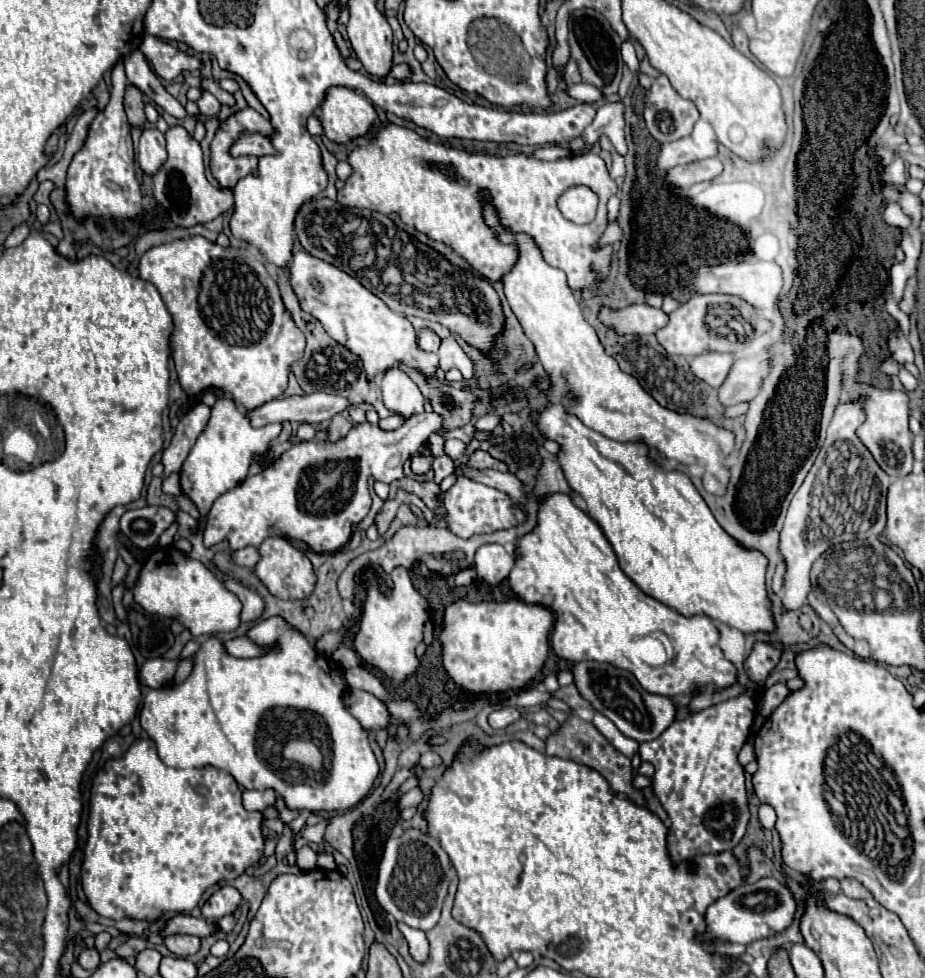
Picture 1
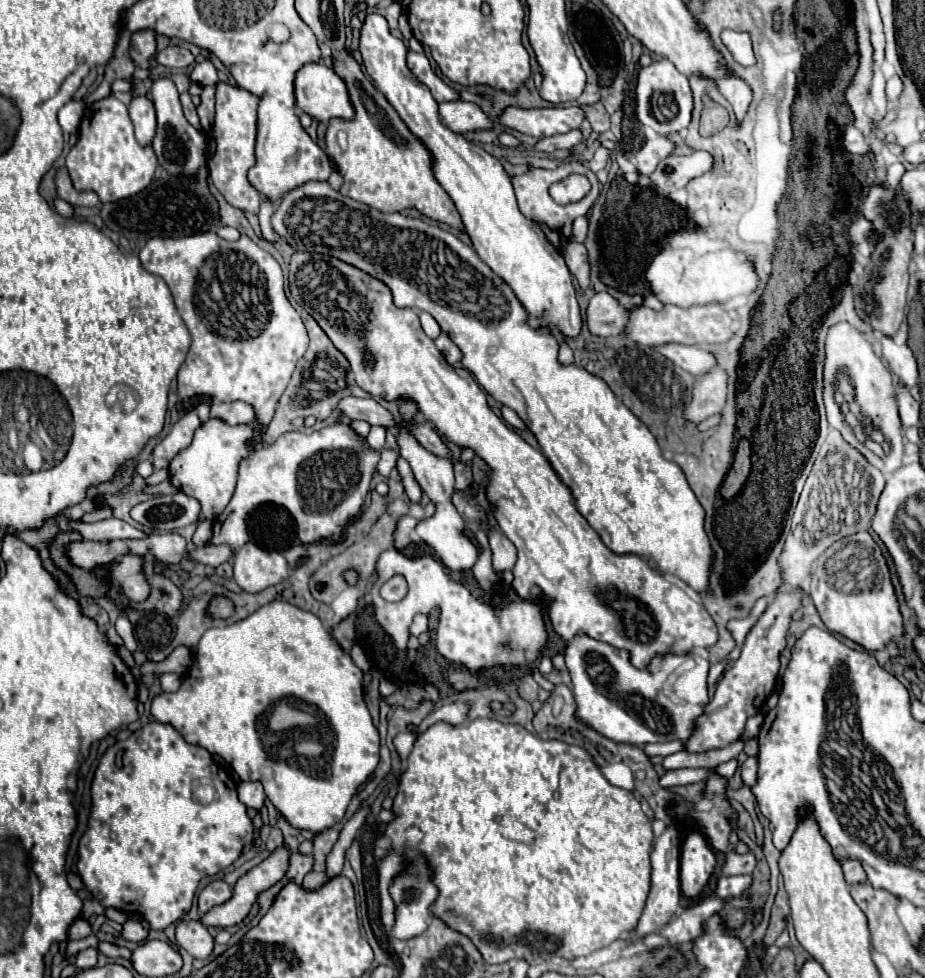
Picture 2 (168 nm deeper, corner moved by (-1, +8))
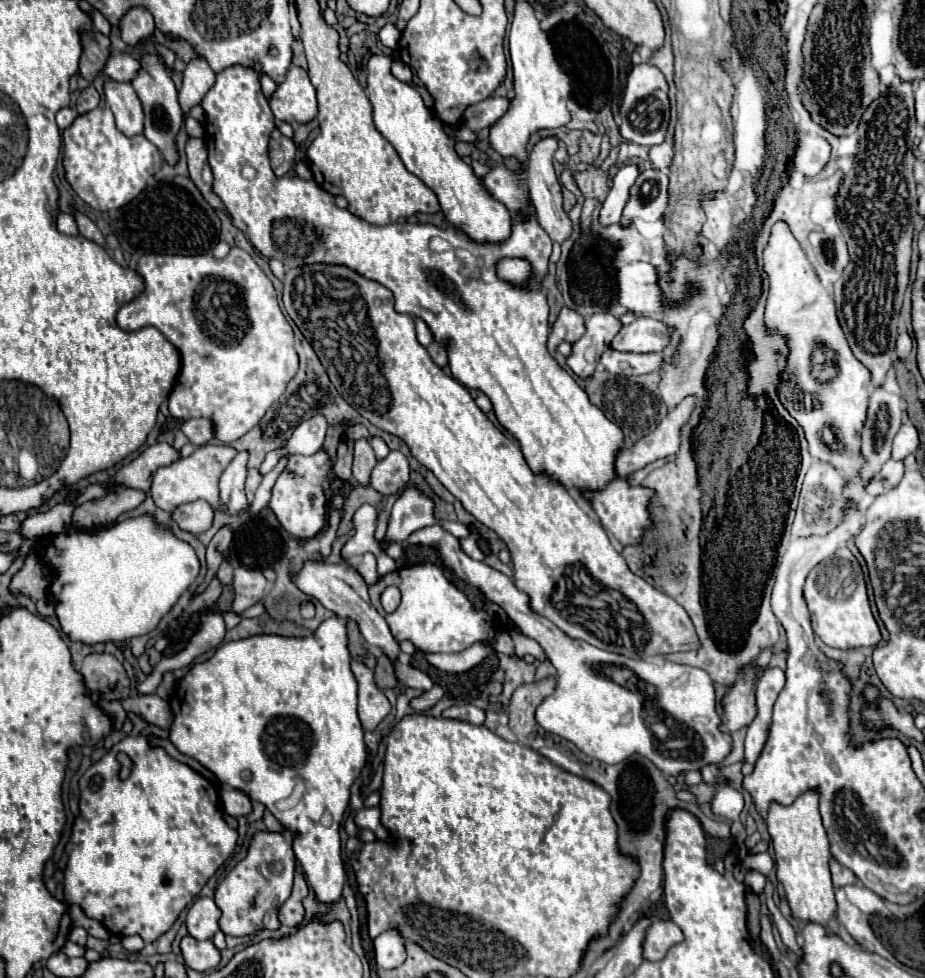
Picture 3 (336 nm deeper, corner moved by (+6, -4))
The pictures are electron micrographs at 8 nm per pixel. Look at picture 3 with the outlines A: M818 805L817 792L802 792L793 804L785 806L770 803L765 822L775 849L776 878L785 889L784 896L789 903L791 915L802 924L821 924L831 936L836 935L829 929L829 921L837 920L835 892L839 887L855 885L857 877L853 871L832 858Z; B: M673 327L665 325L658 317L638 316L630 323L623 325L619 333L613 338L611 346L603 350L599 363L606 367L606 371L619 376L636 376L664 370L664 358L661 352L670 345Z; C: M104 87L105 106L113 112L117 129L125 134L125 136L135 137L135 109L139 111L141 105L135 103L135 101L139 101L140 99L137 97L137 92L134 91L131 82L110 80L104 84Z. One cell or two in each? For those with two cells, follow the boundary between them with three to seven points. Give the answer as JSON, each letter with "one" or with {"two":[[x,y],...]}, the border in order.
{"A":{"two":[[832,858],[828,862],[828,866],[831,883],[835,890]]},"B":{"two":[[609,346],[628,352],[658,351],[660,353]]},"C":"one"}

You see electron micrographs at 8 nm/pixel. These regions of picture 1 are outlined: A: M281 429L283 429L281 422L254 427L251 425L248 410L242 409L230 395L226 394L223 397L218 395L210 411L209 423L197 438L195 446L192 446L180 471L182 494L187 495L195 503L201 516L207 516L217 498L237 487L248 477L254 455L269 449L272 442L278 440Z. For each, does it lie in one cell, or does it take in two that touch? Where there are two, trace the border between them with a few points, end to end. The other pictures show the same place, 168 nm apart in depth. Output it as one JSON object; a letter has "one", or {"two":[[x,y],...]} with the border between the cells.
{"A":"one"}

